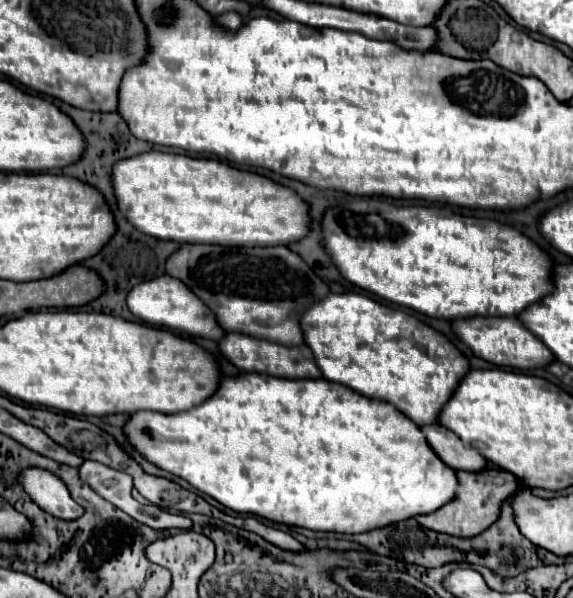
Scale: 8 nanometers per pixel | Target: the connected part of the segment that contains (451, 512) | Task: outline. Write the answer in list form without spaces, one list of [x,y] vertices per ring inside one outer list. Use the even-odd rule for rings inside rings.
[[[491,468],[483,472],[457,472],[459,478],[459,496],[445,504],[443,508],[431,512],[431,518],[417,518],[417,522],[429,530],[435,532],[445,532],[451,536],[461,536],[461,538],[473,538],[475,534],[481,534],[481,530],[487,530],[487,526],[495,524],[499,514],[501,514],[501,504],[511,498],[519,490],[519,480],[511,476],[511,472],[501,470],[501,468]],[[491,474],[505,474],[505,490],[501,490],[499,484],[487,482]]]

